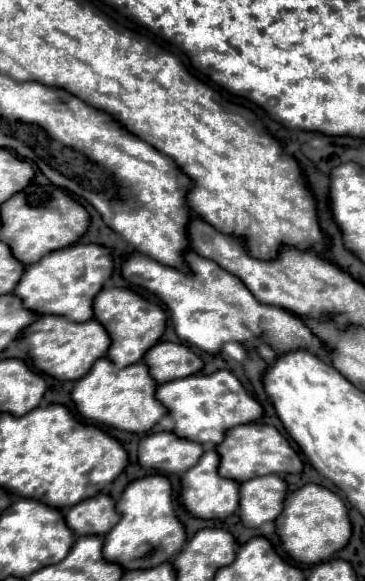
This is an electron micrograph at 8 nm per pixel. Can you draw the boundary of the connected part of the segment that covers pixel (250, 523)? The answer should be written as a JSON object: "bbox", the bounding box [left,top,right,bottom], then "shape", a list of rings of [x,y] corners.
{"bbox":[239,475,287,527],"shape":[[[263,475],[261,479],[249,479],[245,483],[239,483],[239,519],[245,527],[259,527],[267,521],[273,521],[277,517],[277,511],[281,511],[281,499],[285,499],[287,485],[279,475]]]}

